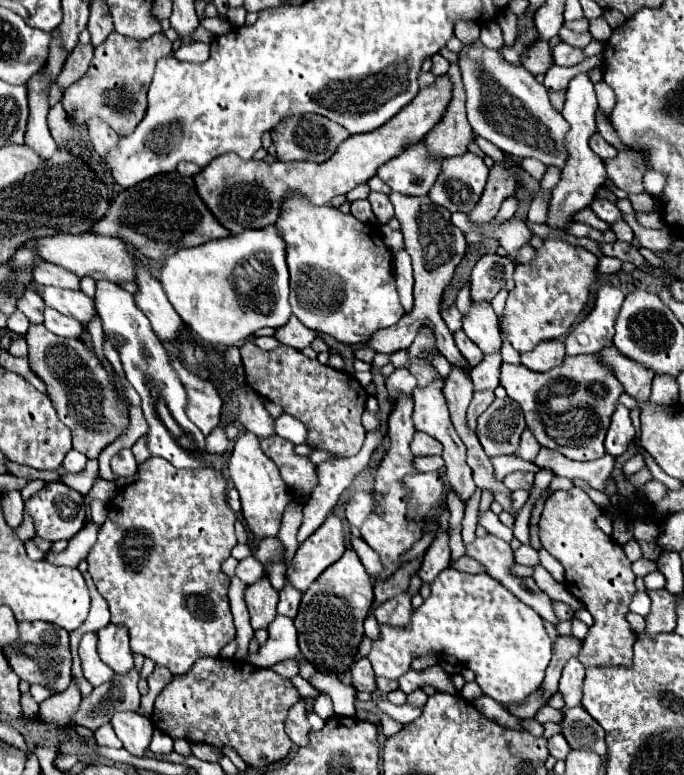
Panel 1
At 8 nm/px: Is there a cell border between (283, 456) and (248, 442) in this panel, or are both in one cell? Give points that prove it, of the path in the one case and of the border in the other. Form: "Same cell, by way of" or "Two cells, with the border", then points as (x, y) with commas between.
Two cells, with the border (260, 439), (262, 450), (279, 468), (281, 477), (288, 485), (288, 490), (290, 490), (293, 499)

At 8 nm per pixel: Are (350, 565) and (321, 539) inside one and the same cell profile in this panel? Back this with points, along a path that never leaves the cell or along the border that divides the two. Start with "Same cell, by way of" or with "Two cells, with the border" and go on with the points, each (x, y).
Two cells, with the border (302, 592), (307, 591), (327, 567), (339, 561), (349, 547)

